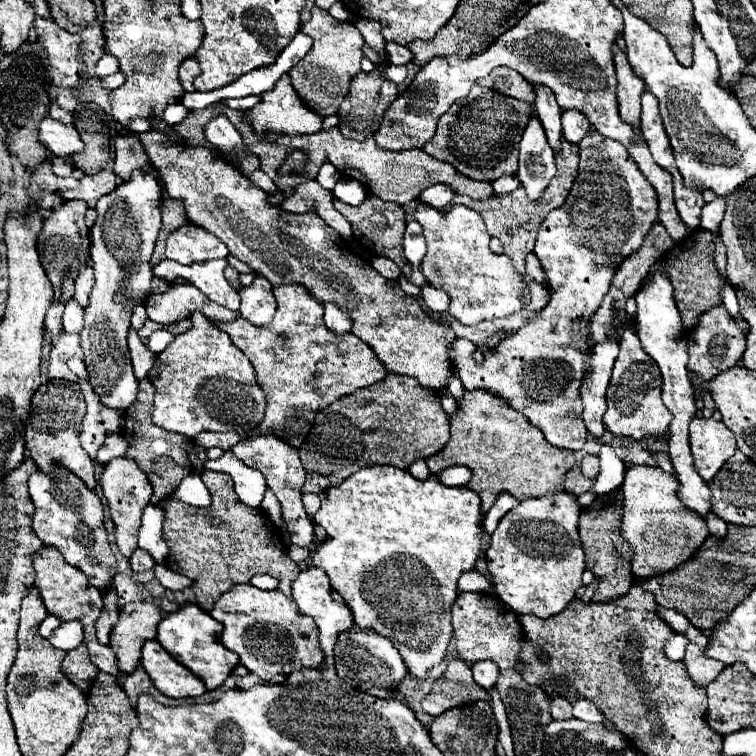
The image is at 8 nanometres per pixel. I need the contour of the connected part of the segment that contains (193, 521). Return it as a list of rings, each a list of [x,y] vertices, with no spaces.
[[[202,472],[202,482],[206,484],[212,504],[208,508],[196,508],[182,502],[166,504],[164,520],[164,540],[170,548],[166,566],[192,582],[196,602],[202,610],[210,612],[214,602],[234,588],[236,584],[250,584],[254,576],[268,574],[278,580],[278,590],[292,598],[292,582],[300,574],[296,562],[290,560],[288,546],[278,528],[266,518],[258,508],[244,506],[234,492],[230,474],[222,472]]]

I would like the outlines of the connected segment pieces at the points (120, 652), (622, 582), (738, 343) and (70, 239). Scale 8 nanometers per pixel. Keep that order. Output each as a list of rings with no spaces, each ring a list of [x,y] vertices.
[[[132,602],[120,608],[118,622],[110,634],[110,648],[116,652],[118,670],[132,674],[140,662],[140,648],[156,636],[156,626],[162,620],[158,606],[150,602]]]
[[[614,490],[610,494],[598,494],[594,502],[580,514],[580,538],[586,550],[586,566],[600,578],[600,584],[592,600],[612,600],[628,592],[634,584],[632,576],[632,544],[620,536],[622,528],[622,494]]]
[[[722,304],[710,308],[708,312],[702,312],[698,324],[692,330],[688,330],[686,340],[688,340],[688,354],[690,354],[688,370],[700,374],[704,380],[712,380],[718,372],[736,366],[746,350],[746,334]]]
[[[64,202],[52,210],[52,214],[44,220],[44,228],[38,236],[38,254],[42,260],[42,268],[54,286],[54,306],[48,310],[46,316],[46,336],[50,342],[58,340],[62,334],[62,312],[68,300],[74,296],[74,280],[78,274],[88,268],[90,262],[90,232],[84,224],[86,216],[86,202]]]

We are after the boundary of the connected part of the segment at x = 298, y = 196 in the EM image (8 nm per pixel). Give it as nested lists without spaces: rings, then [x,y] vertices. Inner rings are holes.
[[[302,182],[294,194],[285,199],[281,206],[288,212],[316,212],[328,226],[332,226],[344,240],[352,238],[352,226],[332,204],[334,194],[322,188],[318,182]]]

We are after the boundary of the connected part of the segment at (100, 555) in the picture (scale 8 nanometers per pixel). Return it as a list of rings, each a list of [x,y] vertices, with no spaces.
[[[56,468],[52,474],[54,476],[34,472],[28,480],[30,498],[36,506],[34,532],[46,546],[58,548],[64,560],[80,568],[94,586],[104,588],[116,572],[116,558],[112,556],[110,544],[104,536],[106,530],[102,500],[94,492],[90,492],[84,482],[80,482],[80,478],[68,474],[68,470]]]

